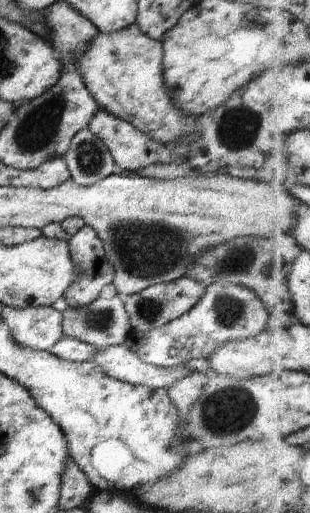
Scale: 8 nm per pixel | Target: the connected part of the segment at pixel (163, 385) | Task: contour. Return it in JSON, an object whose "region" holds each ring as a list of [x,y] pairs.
{"region":[[[123,344],[101,348],[91,361],[110,378],[152,390],[168,389],[191,373],[184,365],[166,368],[148,364]]]}

